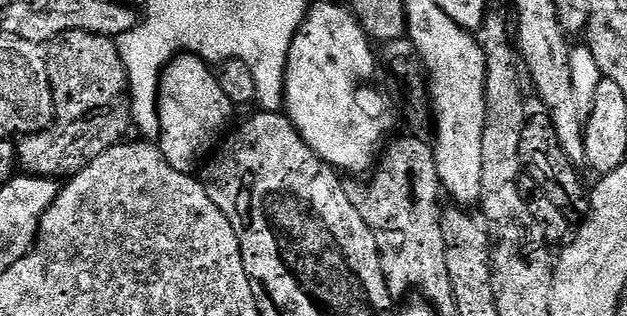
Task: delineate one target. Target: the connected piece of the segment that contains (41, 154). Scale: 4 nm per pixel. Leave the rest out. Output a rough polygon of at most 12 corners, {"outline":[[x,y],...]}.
{"outline":[[47,47],[53,121],[16,144],[22,172],[72,177],[131,131],[123,51]]}

